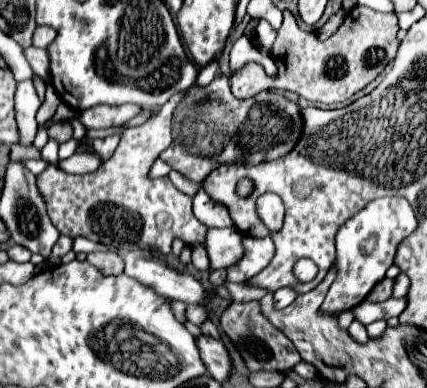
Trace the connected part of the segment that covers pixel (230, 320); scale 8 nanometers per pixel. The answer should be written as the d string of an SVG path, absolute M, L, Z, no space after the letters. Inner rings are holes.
M247 302L247 304L231 304L229 308L223 310L219 316L219 326L223 334L229 338L229 342L239 350L245 366L249 372L259 372L259 370L289 370L297 362L301 362L297 350L289 342L289 338L279 332L275 326L269 324L267 318L261 316L259 312L259 302Z

